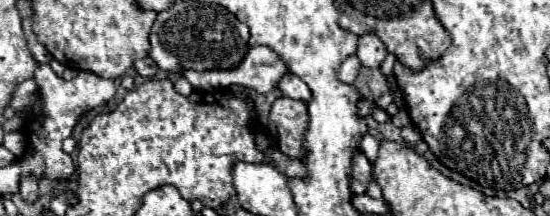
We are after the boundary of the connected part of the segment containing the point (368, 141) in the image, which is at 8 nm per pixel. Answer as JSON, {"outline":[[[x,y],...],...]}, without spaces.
{"outline":[[[364,135],[362,141],[360,141],[360,149],[362,149],[362,153],[364,153],[372,163],[374,163],[374,159],[376,159],[378,147],[380,147],[380,141],[378,141],[374,135]]]}

